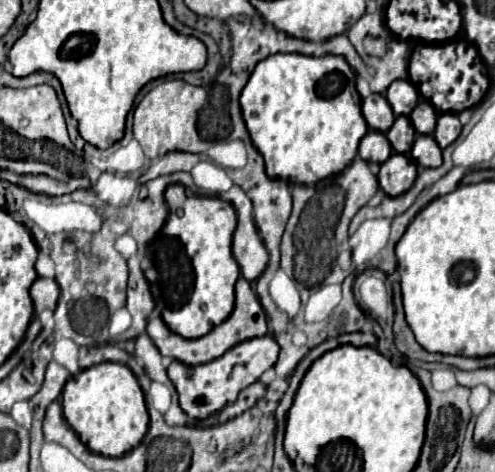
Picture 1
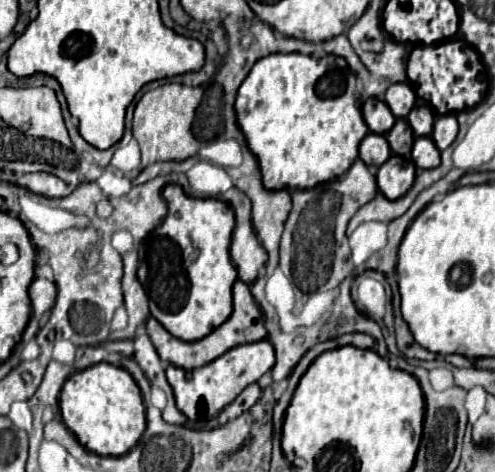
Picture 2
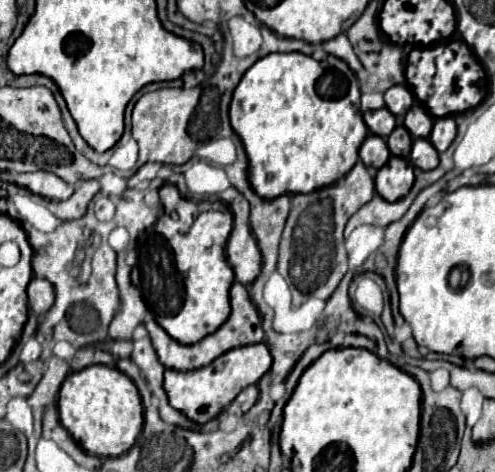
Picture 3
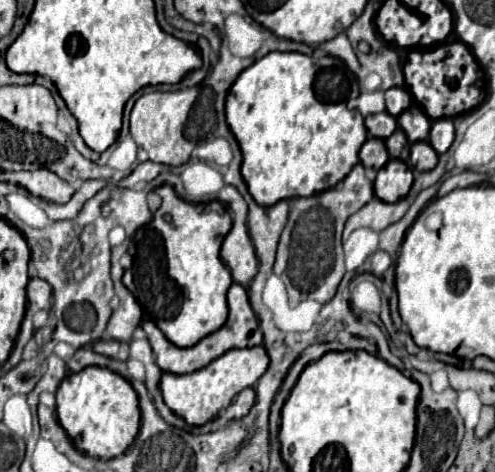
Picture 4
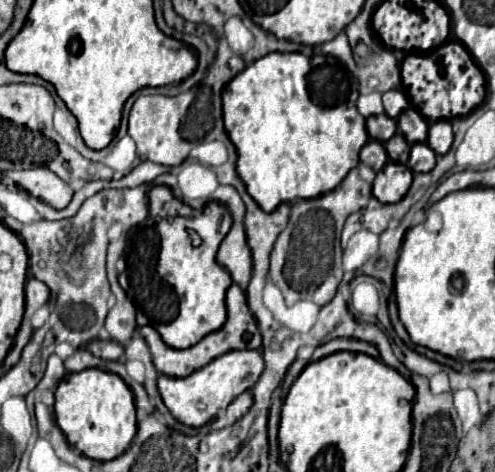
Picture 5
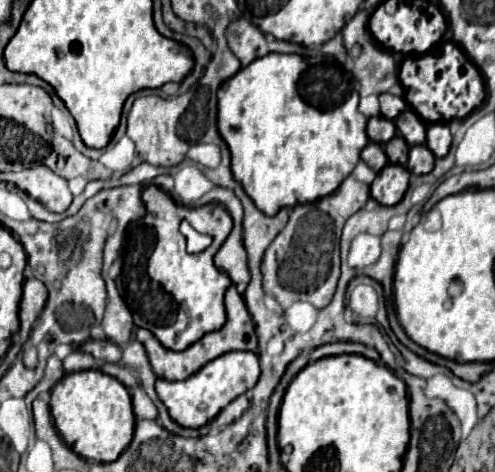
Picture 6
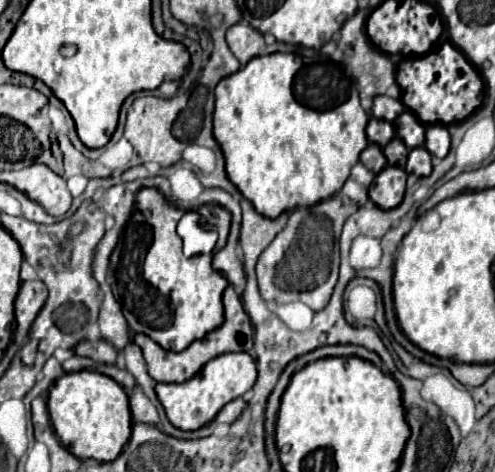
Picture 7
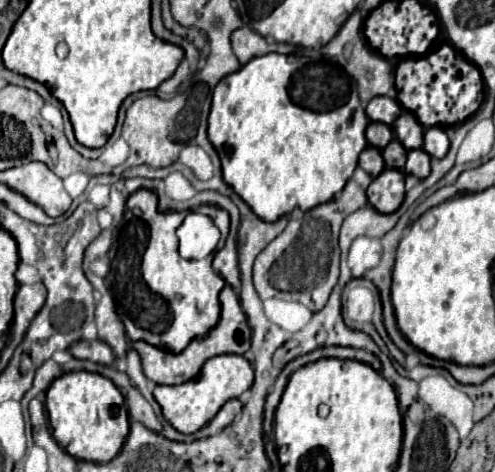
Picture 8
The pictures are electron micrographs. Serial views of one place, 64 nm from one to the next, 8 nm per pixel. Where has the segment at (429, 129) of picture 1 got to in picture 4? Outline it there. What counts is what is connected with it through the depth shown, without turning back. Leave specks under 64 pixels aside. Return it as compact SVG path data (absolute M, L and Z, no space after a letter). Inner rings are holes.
M412 106L406 112L402 112L398 116L398 124L402 126L402 130L406 132L410 142L418 142L418 140L426 140L428 138L428 128L430 128L430 120L426 114L422 114L424 110L420 106Z

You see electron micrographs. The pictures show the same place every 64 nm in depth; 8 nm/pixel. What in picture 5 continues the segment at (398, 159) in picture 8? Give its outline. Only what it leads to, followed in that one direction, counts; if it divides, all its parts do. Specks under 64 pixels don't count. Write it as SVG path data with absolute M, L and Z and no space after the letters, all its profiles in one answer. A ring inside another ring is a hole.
M400 132L396 136L392 136L392 140L388 140L384 146L386 146L386 152L392 162L400 162L400 164L408 162L410 144L408 144L408 140L404 140L404 136L400 136Z

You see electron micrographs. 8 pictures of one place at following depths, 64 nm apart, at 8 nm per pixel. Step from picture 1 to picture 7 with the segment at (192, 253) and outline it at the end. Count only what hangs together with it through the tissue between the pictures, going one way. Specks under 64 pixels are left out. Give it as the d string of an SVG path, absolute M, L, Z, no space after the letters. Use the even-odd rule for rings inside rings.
M142 188L134 214L126 222L112 254L112 266L116 266L112 290L124 308L130 328L148 334L172 352L182 352L224 322L222 292L228 286L228 280L212 268L212 252L184 258L182 240L176 234L176 224L182 214L156 188ZM206 204L197 210L207 221L205 228L218 230L220 238L218 242L226 242L226 236L230 232L230 212L224 210L218 204Z

